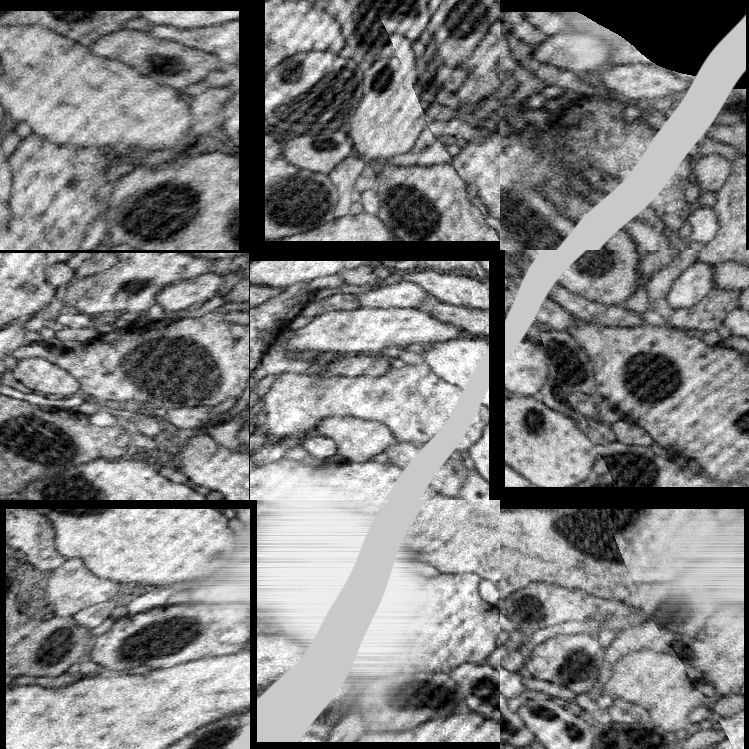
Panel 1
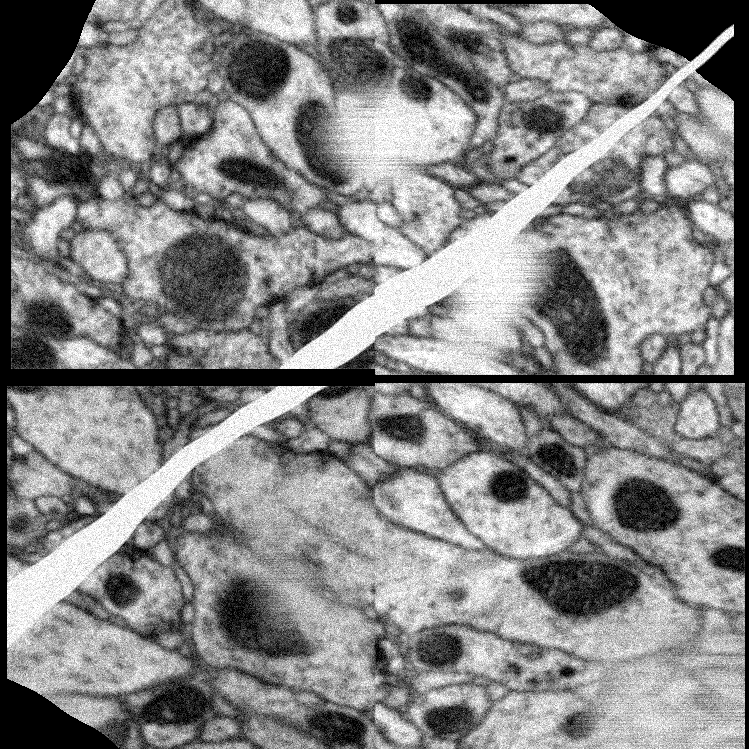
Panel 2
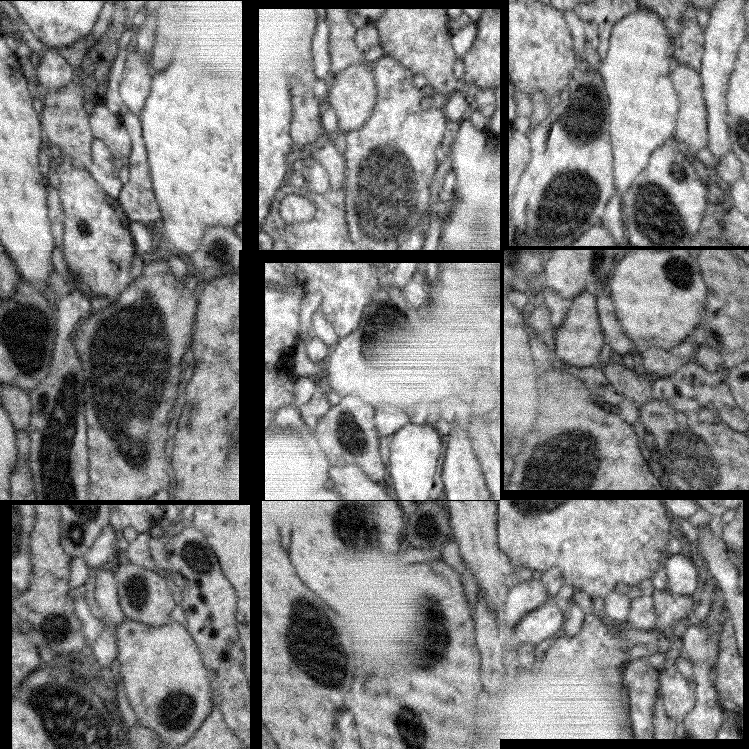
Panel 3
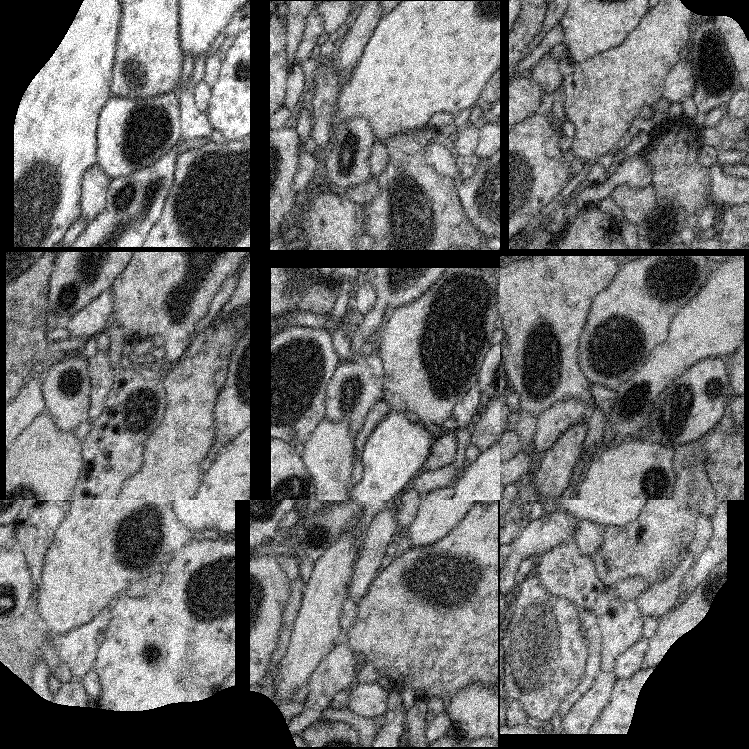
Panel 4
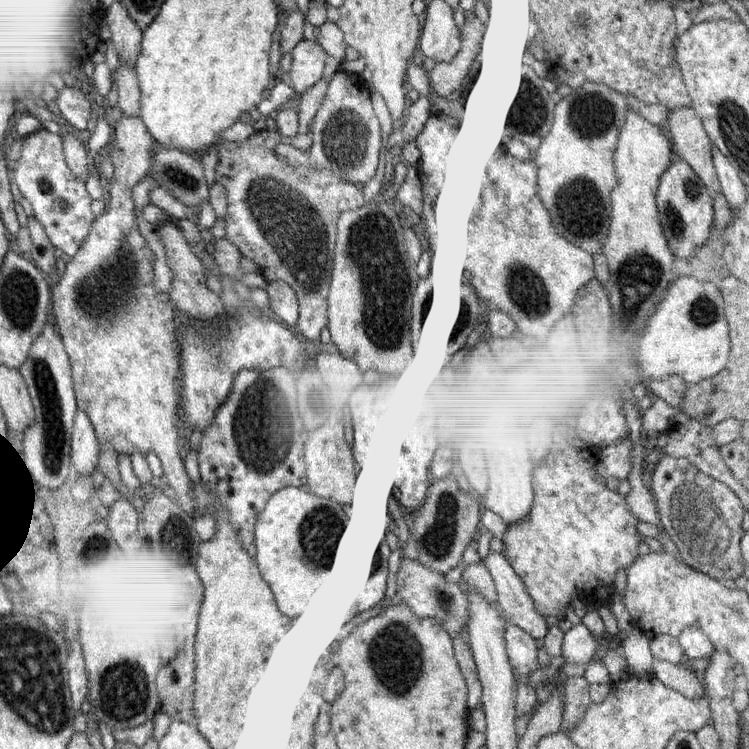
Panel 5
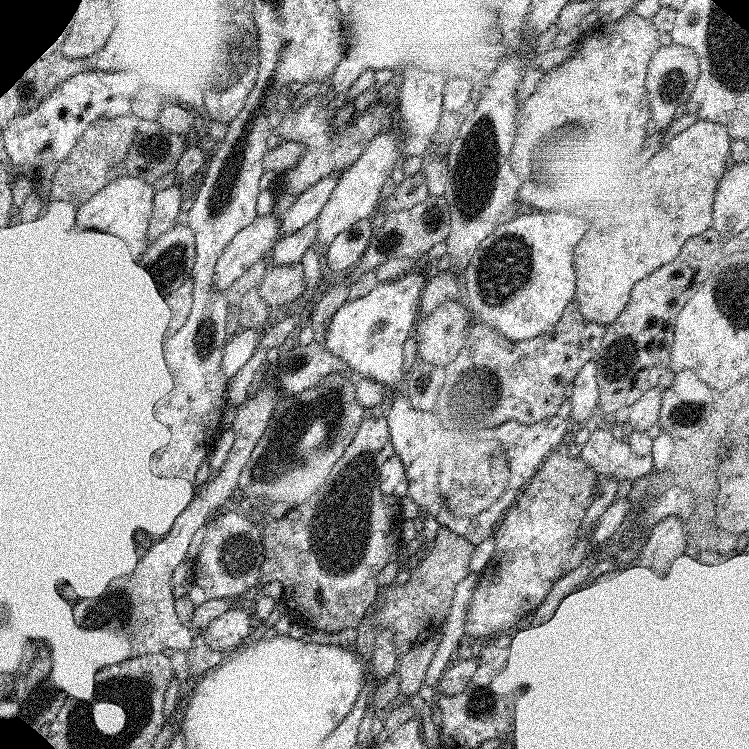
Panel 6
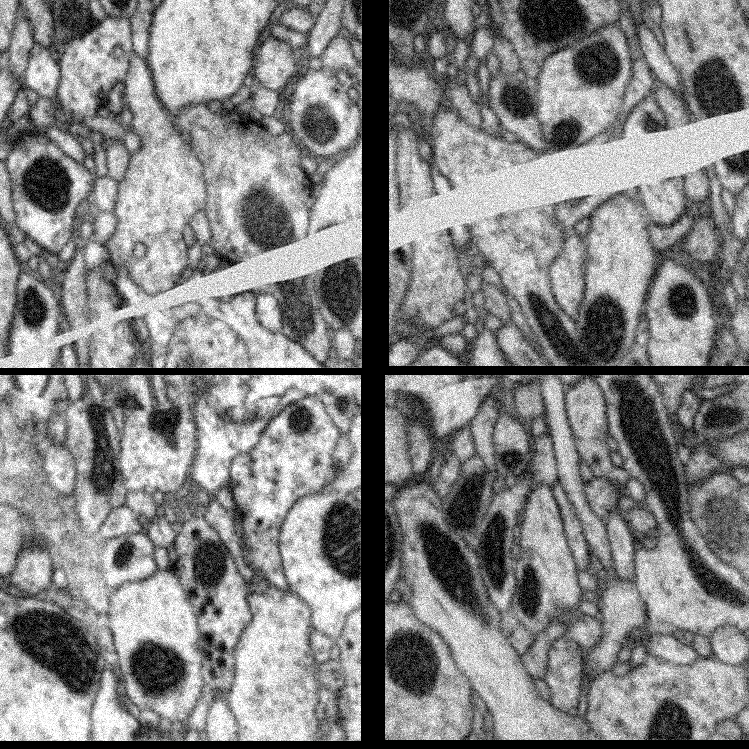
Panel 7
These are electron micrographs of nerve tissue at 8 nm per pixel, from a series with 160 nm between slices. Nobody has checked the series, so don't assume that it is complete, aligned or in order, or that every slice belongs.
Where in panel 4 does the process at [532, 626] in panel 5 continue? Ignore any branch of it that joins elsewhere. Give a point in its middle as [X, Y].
[383, 528]

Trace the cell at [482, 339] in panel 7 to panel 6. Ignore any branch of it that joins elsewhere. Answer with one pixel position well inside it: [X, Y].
[237, 350]

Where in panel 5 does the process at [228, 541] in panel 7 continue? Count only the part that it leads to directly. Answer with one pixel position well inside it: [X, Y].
[116, 327]

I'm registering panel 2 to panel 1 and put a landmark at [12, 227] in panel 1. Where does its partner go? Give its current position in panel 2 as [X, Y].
[152, 50]

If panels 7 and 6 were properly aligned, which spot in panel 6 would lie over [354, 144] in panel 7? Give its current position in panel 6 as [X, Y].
[226, 517]

